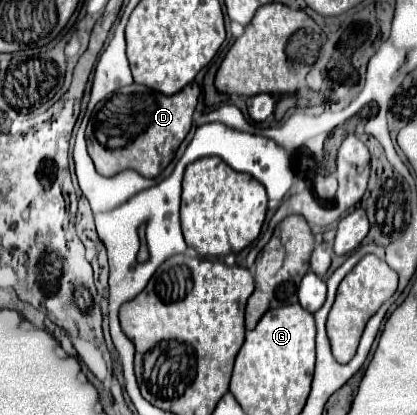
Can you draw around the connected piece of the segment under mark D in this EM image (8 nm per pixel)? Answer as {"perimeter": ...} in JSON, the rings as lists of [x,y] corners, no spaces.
{"perimeter":[[[133,83],[99,101],[85,131],[87,151],[97,173],[111,177],[119,171],[133,169],[143,177],[157,177],[171,163],[175,151],[189,133],[199,93],[201,89],[197,83],[189,83],[171,97]]]}

